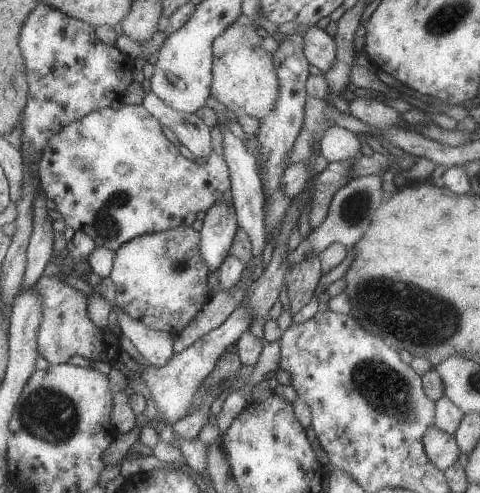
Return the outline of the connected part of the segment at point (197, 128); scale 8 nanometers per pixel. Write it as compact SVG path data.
M151 91L144 94L141 104L161 126L167 126L195 158L204 159L211 154L211 128L197 118L195 113L171 109Z

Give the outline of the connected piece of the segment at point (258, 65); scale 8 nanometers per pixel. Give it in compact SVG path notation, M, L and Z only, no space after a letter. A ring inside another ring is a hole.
M243 13L235 19L223 32L212 42L212 66L211 84L209 94L213 100L221 102L229 111L238 116L250 116L261 120L265 114L269 114L275 106L275 100L279 96L279 80L273 68L271 53L262 48L261 36L255 32L258 29L253 20Z

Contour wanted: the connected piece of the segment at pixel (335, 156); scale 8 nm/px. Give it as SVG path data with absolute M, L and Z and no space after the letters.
M330 126L319 140L319 155L327 162L345 162L361 155L361 143L355 133L338 126Z

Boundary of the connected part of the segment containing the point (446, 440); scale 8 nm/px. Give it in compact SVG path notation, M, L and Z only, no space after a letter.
M433 425L423 432L421 442L429 462L435 468L442 471L457 462L460 450L453 435Z

